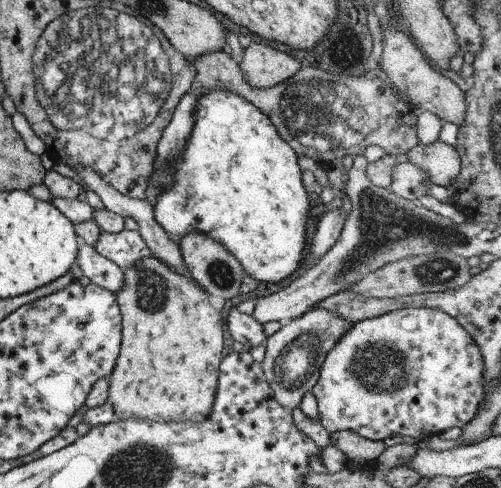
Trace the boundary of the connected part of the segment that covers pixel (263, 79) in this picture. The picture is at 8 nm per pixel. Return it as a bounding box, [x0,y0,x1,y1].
[238,42,304,89]

